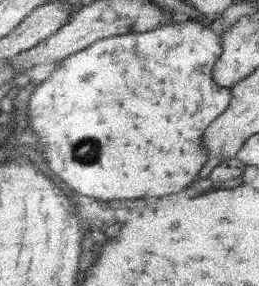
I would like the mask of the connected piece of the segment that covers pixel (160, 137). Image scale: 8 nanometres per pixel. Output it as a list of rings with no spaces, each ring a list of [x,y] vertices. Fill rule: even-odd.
[[[191,18],[185,22],[169,20],[161,24],[159,28],[147,32],[137,32],[127,35],[117,35],[102,39],[86,50],[78,51],[62,61],[57,68],[42,84],[36,88],[30,99],[30,125],[39,142],[43,146],[44,156],[50,169],[54,171],[65,183],[69,183],[77,193],[95,197],[96,199],[143,199],[143,197],[165,197],[173,193],[181,193],[185,187],[189,187],[209,161],[209,151],[203,151],[203,137],[209,126],[215,123],[225,111],[230,108],[234,98],[234,88],[223,87],[215,80],[215,71],[218,61],[222,58],[225,46],[223,46],[223,34],[213,31],[208,25],[209,21]],[[81,149],[85,149],[85,155],[81,157]]]

